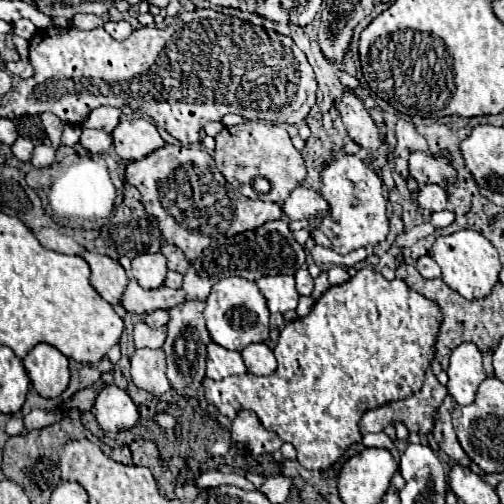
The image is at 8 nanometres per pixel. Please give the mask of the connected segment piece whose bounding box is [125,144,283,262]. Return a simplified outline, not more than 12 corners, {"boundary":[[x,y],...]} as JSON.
{"boundary":[[165,144],[125,182],[195,262],[207,236],[283,216],[229,188],[205,150]]}

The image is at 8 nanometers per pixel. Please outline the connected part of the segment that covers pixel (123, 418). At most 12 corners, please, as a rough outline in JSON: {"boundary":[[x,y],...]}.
{"boundary":[[105,386],[93,408],[107,432],[129,430],[139,418],[131,396]]}

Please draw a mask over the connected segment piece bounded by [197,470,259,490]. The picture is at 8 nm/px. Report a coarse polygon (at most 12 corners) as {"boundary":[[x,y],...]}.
{"boundary":[[217,470],[203,473],[197,486],[233,484],[243,490],[259,490],[244,475]]}

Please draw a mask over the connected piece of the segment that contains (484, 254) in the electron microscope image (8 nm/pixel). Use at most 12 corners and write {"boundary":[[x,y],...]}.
{"boundary":[[477,230],[439,236],[445,284],[479,300],[499,280],[499,254]]}

